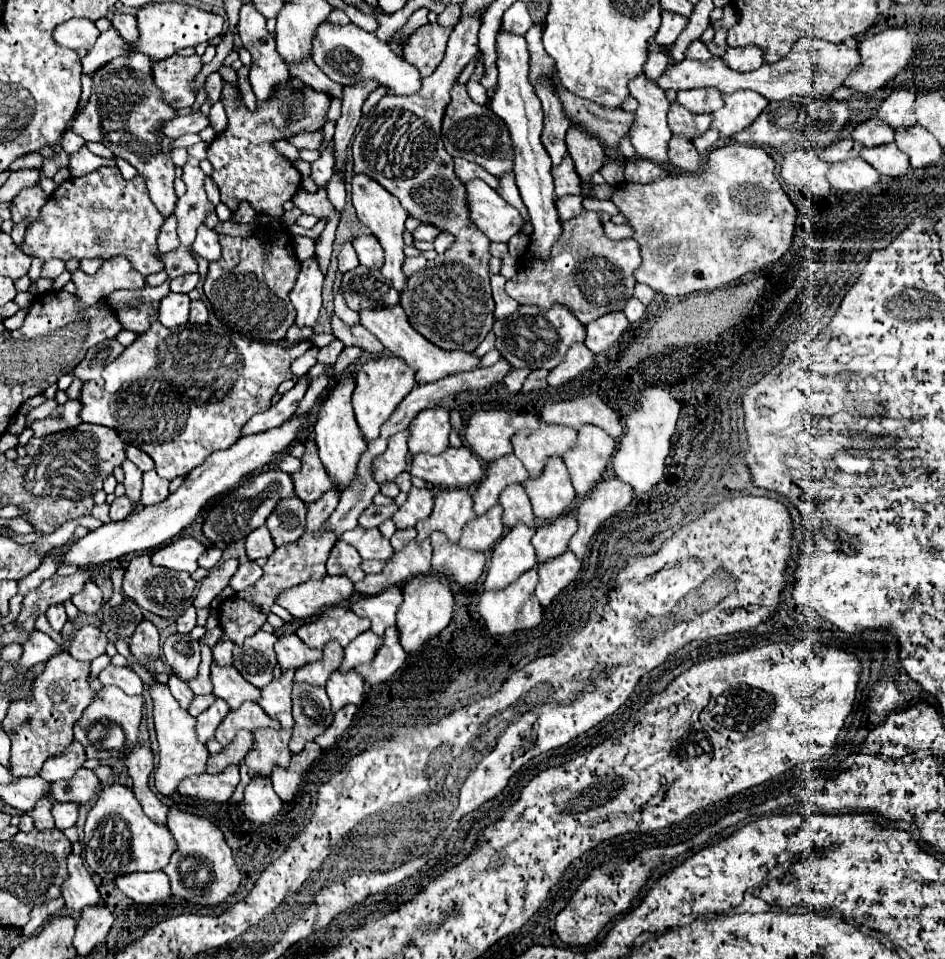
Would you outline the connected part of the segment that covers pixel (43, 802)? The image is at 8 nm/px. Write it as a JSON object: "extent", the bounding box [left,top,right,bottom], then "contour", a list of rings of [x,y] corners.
{"extent":[28,798,54,830],"contour":[[[40,798],[32,810],[28,810],[28,816],[34,820],[34,826],[38,830],[52,830],[54,822],[52,822],[52,812],[50,812],[50,800],[48,798]]]}

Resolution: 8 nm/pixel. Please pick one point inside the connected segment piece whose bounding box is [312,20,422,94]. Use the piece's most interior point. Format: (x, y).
(345, 54)

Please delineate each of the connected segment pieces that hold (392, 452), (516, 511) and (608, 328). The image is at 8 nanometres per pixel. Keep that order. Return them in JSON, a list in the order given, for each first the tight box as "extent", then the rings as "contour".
[{"extent":[374,430,408,482],"contour":[[[408,430],[400,432],[400,434],[394,434],[390,440],[388,440],[388,450],[376,458],[374,462],[374,478],[376,482],[394,482],[394,478],[404,472],[406,468],[406,452],[408,452],[408,446],[406,446],[406,440],[408,440]]]},{"extent":[500,484,534,526],"contour":[[[520,484],[508,486],[502,490],[500,494],[500,504],[504,506],[504,524],[506,526],[514,526],[516,522],[534,522],[534,514],[532,514],[532,504],[528,500],[528,494],[524,492],[524,488]]]},{"extent":[584,312,628,352],"contour":[[[608,312],[600,318],[596,318],[594,322],[590,322],[586,326],[586,340],[584,344],[594,352],[604,352],[608,350],[626,330],[628,320],[624,316],[624,312]]]}]

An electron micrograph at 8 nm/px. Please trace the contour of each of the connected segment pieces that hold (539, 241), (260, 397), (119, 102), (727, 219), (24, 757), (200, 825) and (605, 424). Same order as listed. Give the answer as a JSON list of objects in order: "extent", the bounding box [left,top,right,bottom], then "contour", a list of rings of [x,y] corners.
[{"extent":[490,28,560,258],"contour":[[[502,28],[496,34],[496,66],[498,66],[498,90],[490,100],[492,112],[504,120],[508,126],[512,146],[514,146],[514,176],[516,184],[520,188],[522,200],[530,212],[532,218],[532,246],[530,250],[538,254],[540,258],[546,258],[550,254],[550,246],[560,236],[560,216],[554,208],[554,186],[552,186],[552,162],[540,142],[540,130],[542,130],[542,118],[540,118],[540,102],[536,102],[536,94],[532,94],[532,84],[528,82],[528,46],[524,36],[504,32]]]},{"extent":[80,322,314,480],"contour":[[[154,322],[150,330],[140,334],[124,352],[110,362],[106,372],[104,386],[88,382],[82,388],[82,412],[80,418],[88,424],[100,424],[118,432],[118,436],[144,450],[154,460],[154,470],[166,480],[194,470],[208,454],[232,446],[244,428],[244,424],[258,412],[264,412],[272,406],[272,396],[280,382],[294,378],[290,364],[314,346],[312,340],[302,340],[290,344],[288,348],[278,346],[278,342],[260,342],[248,340],[240,334],[228,334],[214,330],[210,324],[180,324],[176,328],[166,328],[160,322]]]},{"extent":[72,54,178,218],"contour":[[[142,54],[118,56],[116,62],[98,70],[92,82],[90,102],[84,112],[72,120],[72,130],[86,142],[102,142],[114,156],[128,160],[140,174],[144,174],[150,198],[160,214],[164,218],[172,216],[178,200],[174,192],[174,164],[170,158],[172,140],[162,138],[158,128],[162,122],[178,114],[160,98],[160,92],[152,82],[152,60]]]},{"extent":[610,144,798,296],"contour":[[[726,144],[710,150],[704,158],[704,166],[706,172],[664,174],[650,184],[622,182],[610,196],[628,226],[632,226],[634,240],[640,244],[642,264],[634,270],[636,282],[648,284],[666,296],[686,296],[720,288],[746,272],[762,270],[766,264],[780,260],[792,242],[798,212],[774,176],[774,160],[762,148]]]},{"extent":[2,652,94,776],"contour":[[[68,652],[52,656],[42,674],[32,680],[30,698],[16,698],[10,702],[6,718],[2,720],[4,732],[12,740],[10,766],[16,776],[36,776],[46,758],[60,754],[72,742],[72,726],[80,718],[84,706],[92,698],[94,690],[88,686],[90,664],[74,660]]]},{"extent":[164,808,242,906],"contour":[[[170,808],[168,828],[178,846],[170,856],[168,866],[164,868],[164,872],[170,876],[170,888],[174,896],[180,896],[184,900],[190,900],[202,906],[218,906],[232,892],[236,892],[242,872],[236,868],[232,850],[226,844],[224,834],[216,824],[212,824],[208,818],[202,818],[178,808]]]},{"extent":[540,394,622,438],"contour":[[[580,394],[570,400],[546,402],[540,416],[544,422],[572,426],[574,430],[584,424],[594,424],[604,428],[612,438],[620,438],[622,434],[620,418],[616,412],[594,394]]]}]

